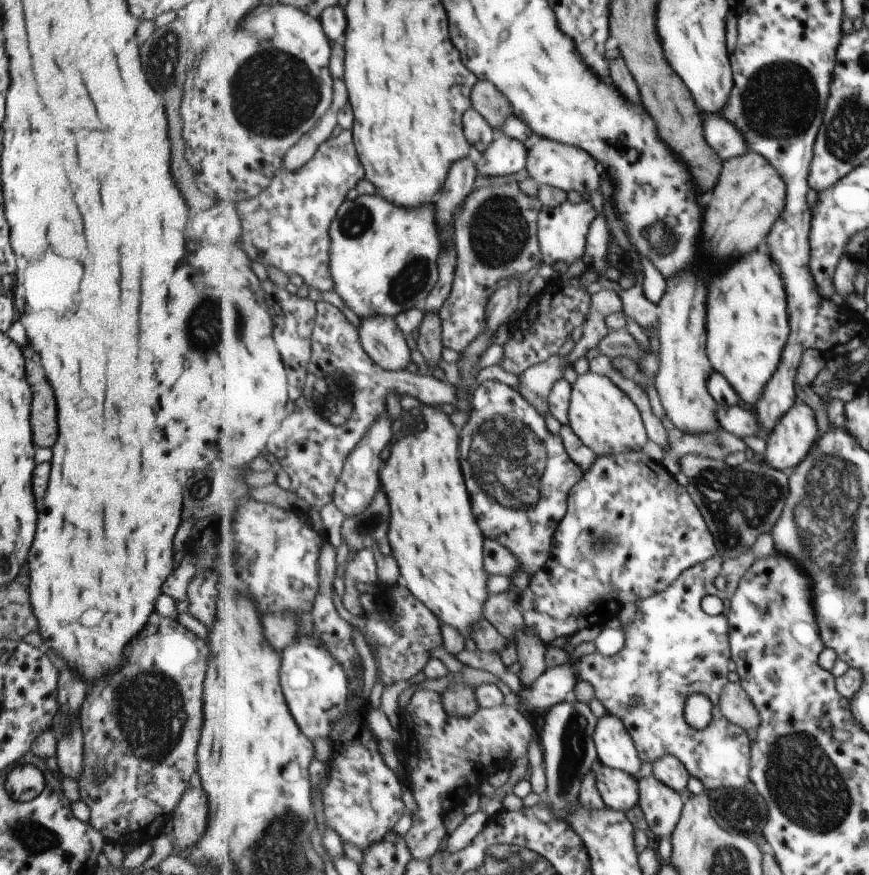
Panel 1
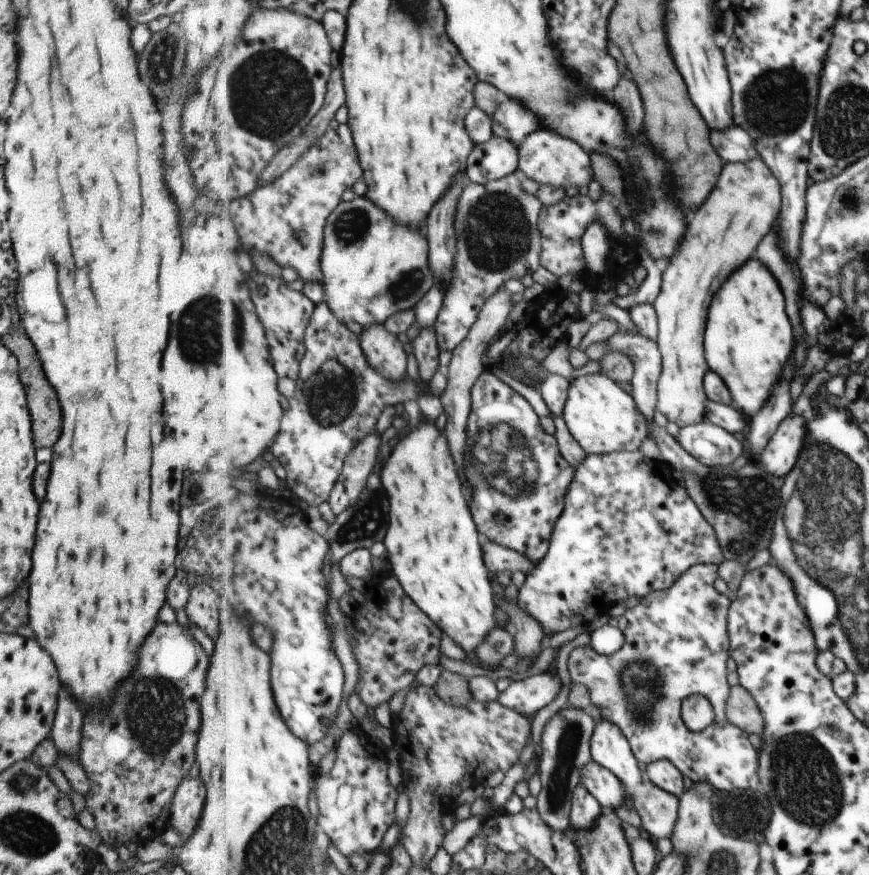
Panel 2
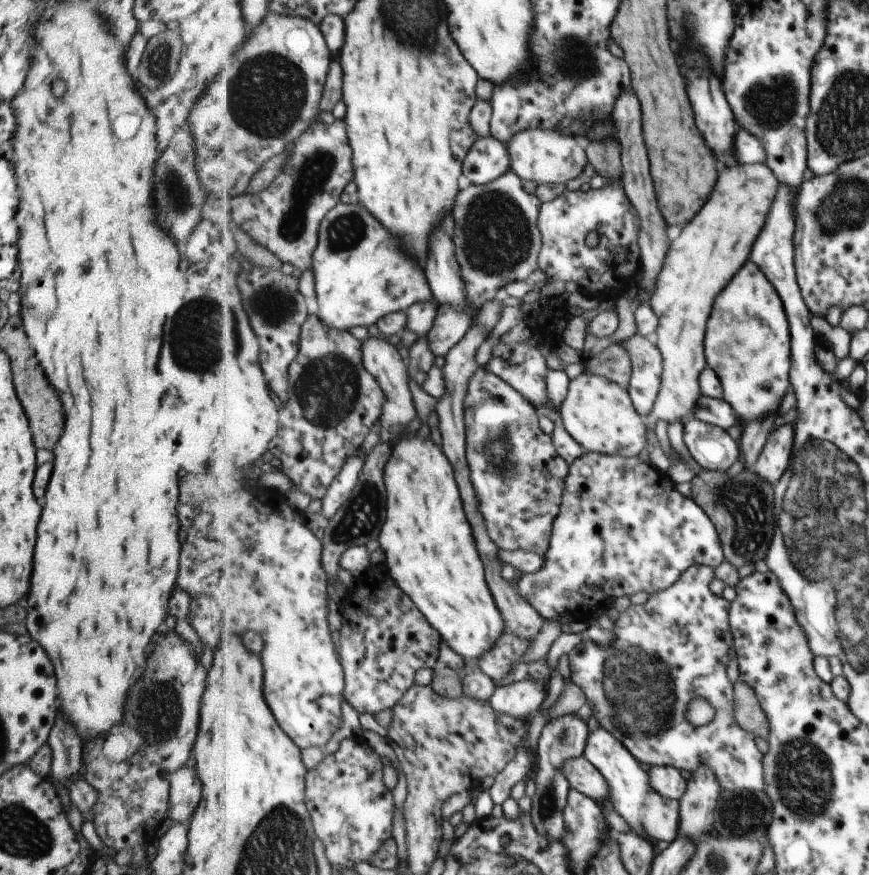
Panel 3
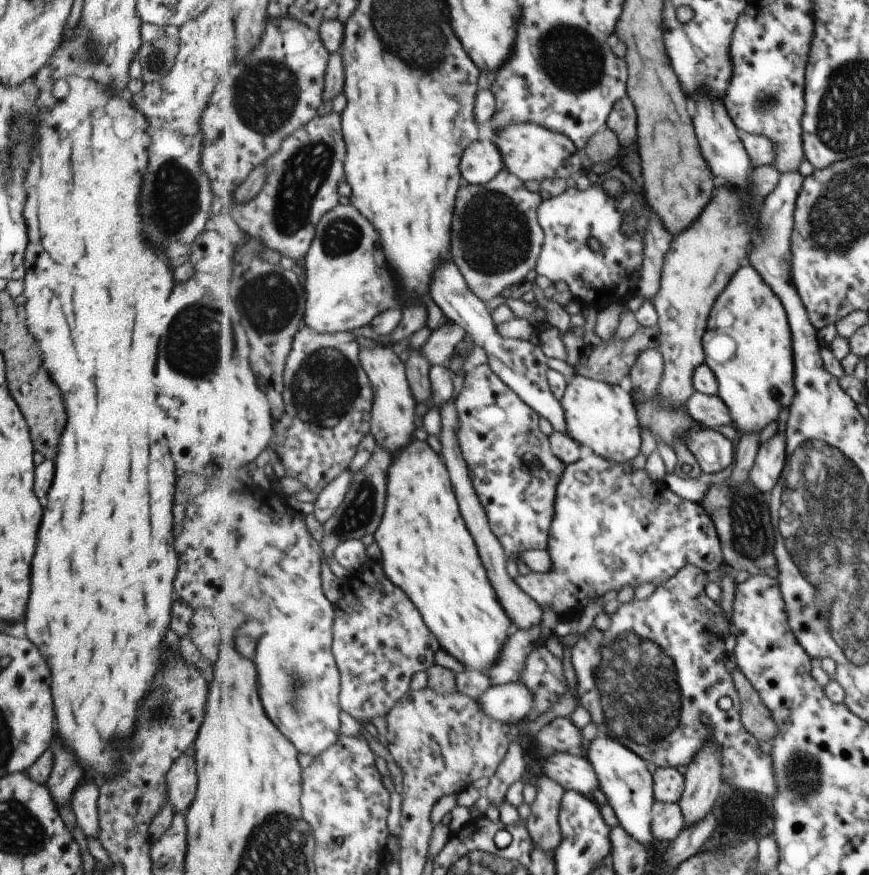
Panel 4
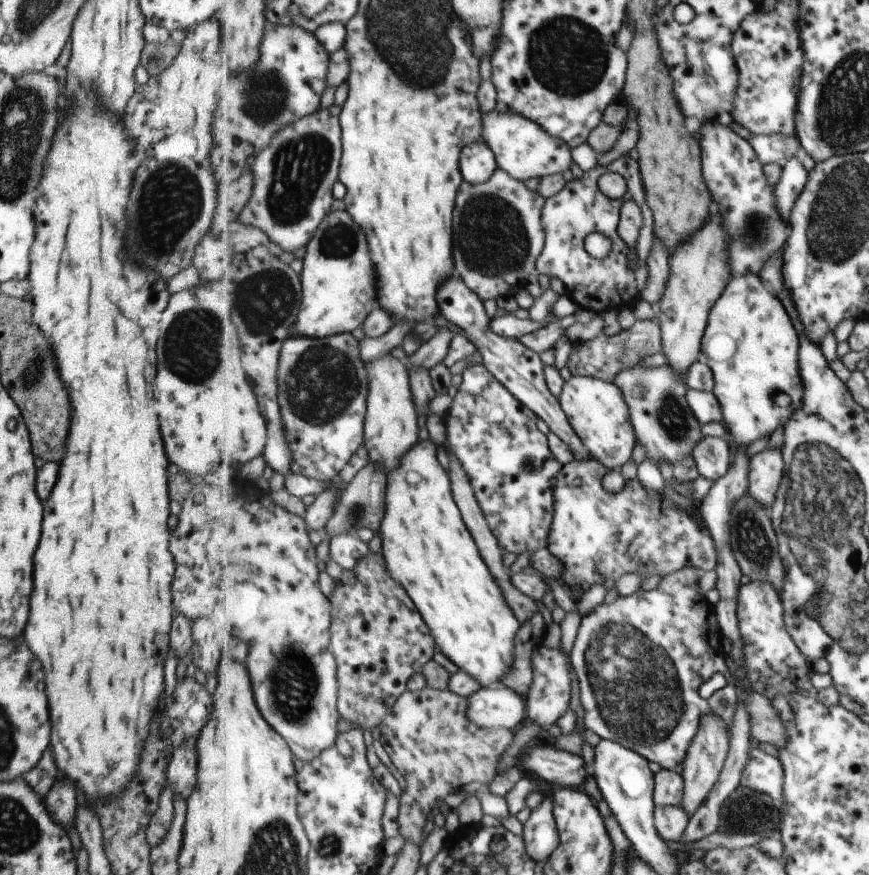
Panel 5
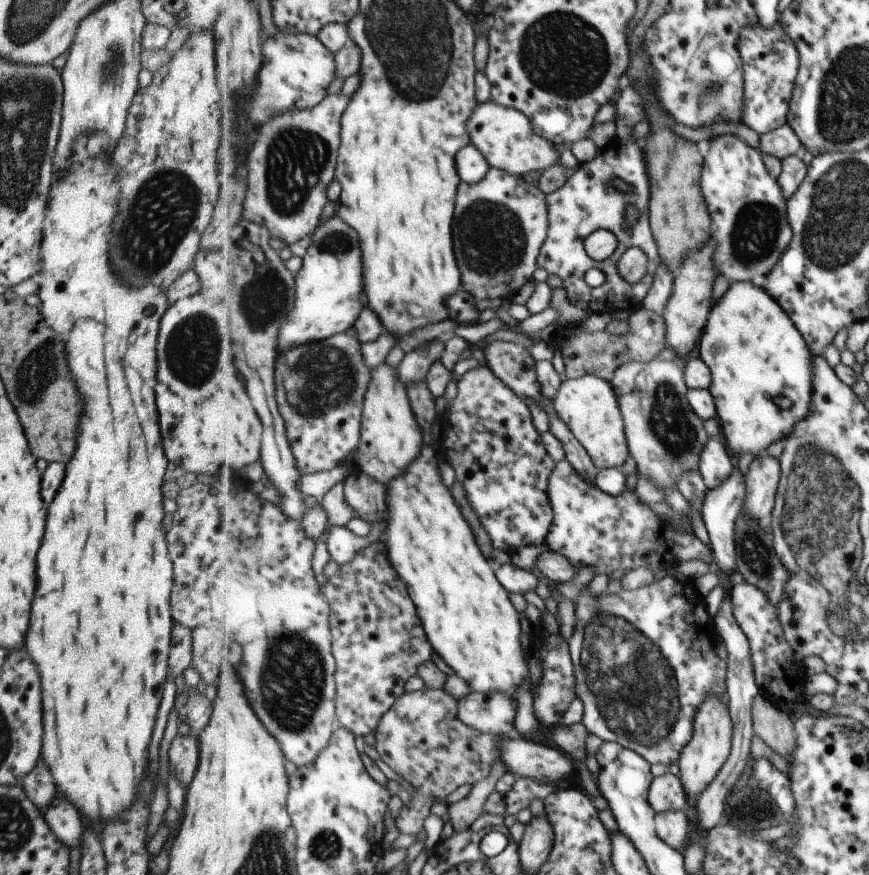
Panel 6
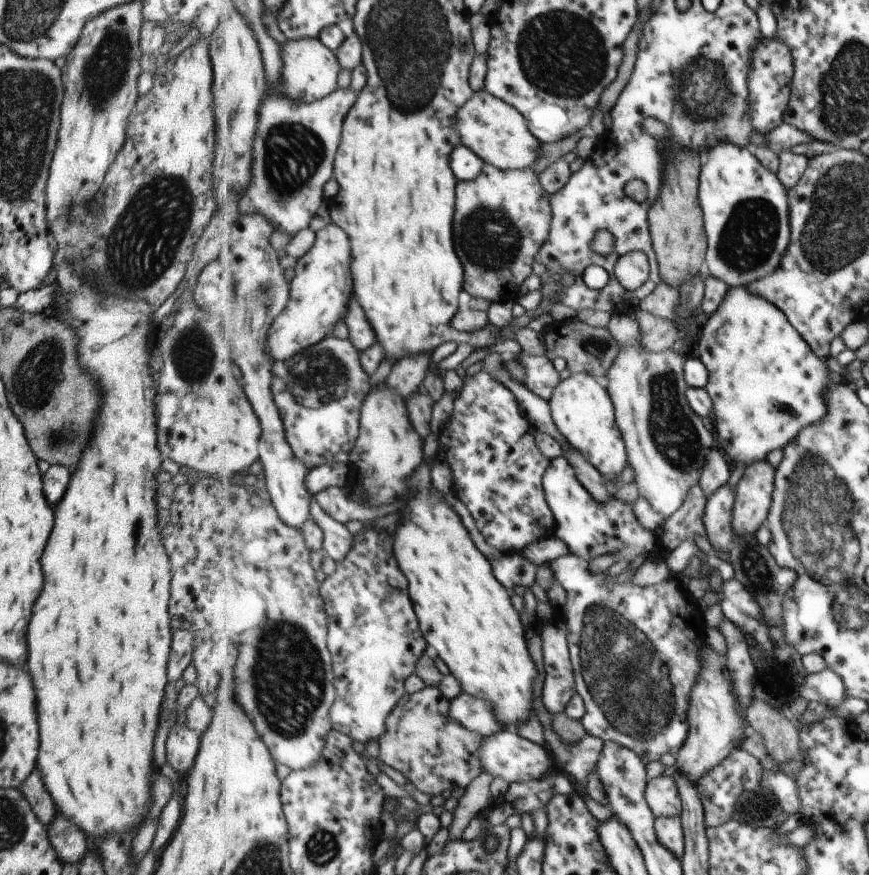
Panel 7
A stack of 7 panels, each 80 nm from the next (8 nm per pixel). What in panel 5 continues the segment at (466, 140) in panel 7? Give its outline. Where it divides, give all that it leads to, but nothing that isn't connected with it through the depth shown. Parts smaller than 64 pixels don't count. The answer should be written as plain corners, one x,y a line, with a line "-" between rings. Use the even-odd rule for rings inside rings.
497,110
489,114
483,114
484,129
482,138
496,154
499,168
506,170
517,180
529,180
554,174
563,174
571,170
573,156
571,147
565,139
557,138
546,131
537,122
528,118
511,113
499,112

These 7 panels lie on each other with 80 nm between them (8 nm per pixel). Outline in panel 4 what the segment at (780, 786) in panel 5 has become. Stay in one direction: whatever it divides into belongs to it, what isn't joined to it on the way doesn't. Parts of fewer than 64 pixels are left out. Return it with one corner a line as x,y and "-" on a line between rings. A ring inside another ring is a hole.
687,565
663,586
656,587
651,596
645,600
633,599
629,604
620,605
617,612
608,615
611,624
607,631
601,632
601,630
591,626
571,648
571,663
576,675
578,698
582,706
591,714
591,720
595,721
595,724
598,724
601,733
617,739
633,752
641,755
641,758
647,761
652,760
657,767
688,767
689,764
693,762
696,754
704,748
709,740
717,740
720,746
723,747
723,778
726,787
739,791
762,792
773,798
777,792
779,792
774,762
770,755
765,754
765,752
761,750
761,746
759,746
759,742
757,742
758,738
755,738
753,734
744,728
740,715
742,702
739,700
737,688
735,688
735,684
733,684
733,676
731,676
731,674
727,672
727,668
725,668
725,666
727,666
727,664
725,664
725,654
727,654
725,644
727,644
727,638
732,634
732,627
728,622
723,607
707,594
707,588
707,571
703,570
700,566
-
724,695
732,700
733,705
728,711
719,708
719,698
-
703,715
708,716
710,723
703,722

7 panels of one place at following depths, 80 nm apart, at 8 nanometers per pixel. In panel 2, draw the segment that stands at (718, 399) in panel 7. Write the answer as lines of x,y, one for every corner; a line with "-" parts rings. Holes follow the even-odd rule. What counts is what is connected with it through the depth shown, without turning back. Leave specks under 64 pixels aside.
751,258
745,266
741,266
741,270
737,270
737,274
733,274
733,278
729,278
729,282
725,282
725,286
721,286
708,318
704,347
709,366
724,378
738,404
737,408
749,418
759,413
772,396
779,378
784,377
781,374
787,368
788,358
794,350
795,330
785,308
787,302
781,288
771,270
757,258

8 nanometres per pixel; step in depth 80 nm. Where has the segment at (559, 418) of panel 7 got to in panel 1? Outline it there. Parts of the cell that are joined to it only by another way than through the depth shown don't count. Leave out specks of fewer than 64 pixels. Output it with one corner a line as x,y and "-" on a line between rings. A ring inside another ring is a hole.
597,373
578,376
573,384
571,428
599,456
640,451
649,442
647,427
640,407
612,378

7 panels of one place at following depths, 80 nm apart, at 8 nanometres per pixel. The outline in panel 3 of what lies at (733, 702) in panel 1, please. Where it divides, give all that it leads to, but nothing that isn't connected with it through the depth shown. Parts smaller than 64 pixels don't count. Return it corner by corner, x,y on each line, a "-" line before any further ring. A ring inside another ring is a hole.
745,681
735,684
737,698
735,698
734,715
741,728
748,730
754,736
767,740
770,735
770,722
757,698
756,690

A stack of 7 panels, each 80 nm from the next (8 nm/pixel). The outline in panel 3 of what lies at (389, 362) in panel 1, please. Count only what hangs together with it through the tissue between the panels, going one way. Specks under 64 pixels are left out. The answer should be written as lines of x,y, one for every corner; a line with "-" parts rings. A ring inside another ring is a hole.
381,333
380,336
368,336
363,341
364,365
371,374
374,374
378,378
388,396
388,400
384,406
384,414
379,421
382,424
382,438
385,442
389,442
389,440
399,440
401,428
417,418
417,410
415,410
411,388
409,388
410,372
408,371
408,366
405,366
401,354
399,354
399,345
394,346

